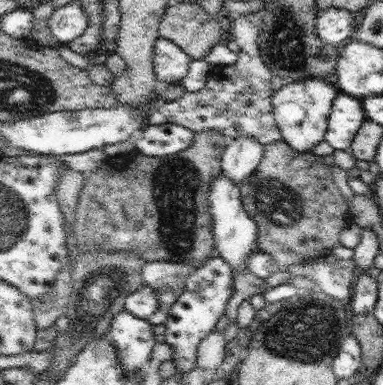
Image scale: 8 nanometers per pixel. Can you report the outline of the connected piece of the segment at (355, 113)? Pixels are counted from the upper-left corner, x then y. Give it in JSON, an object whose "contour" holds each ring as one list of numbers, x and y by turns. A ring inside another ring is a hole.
{"contour":[[340,92,332,104,325,140,335,150,350,152,352,140,366,119,360,98]]}

